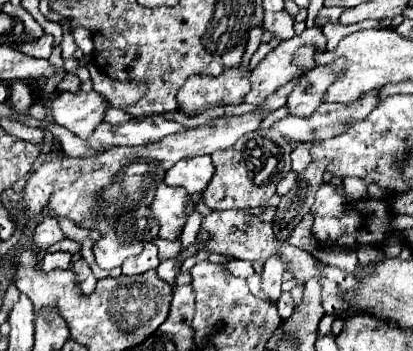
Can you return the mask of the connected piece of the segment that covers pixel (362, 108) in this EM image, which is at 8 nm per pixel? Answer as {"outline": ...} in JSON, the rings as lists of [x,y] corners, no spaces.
{"outline":[[[370,91],[360,97],[360,103],[322,103],[310,117],[286,115],[272,127],[294,143],[320,141],[338,135],[348,121],[364,119],[376,107],[376,103],[376,91]]]}

